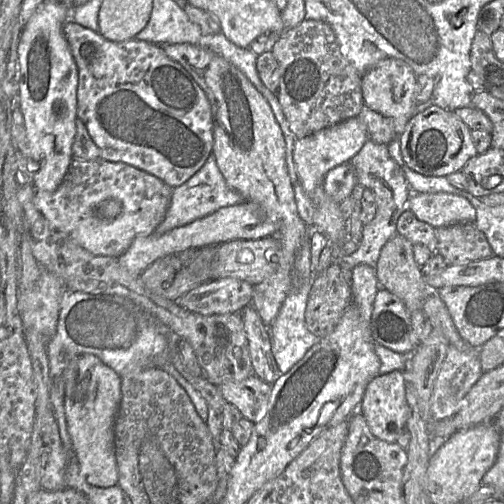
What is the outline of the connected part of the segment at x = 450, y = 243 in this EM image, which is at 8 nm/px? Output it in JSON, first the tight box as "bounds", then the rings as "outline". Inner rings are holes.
{"bounds":[437,223,494,265],"outline":[[[457,223],[437,228],[438,248],[448,265],[462,265],[494,255],[486,235],[475,223]]]}

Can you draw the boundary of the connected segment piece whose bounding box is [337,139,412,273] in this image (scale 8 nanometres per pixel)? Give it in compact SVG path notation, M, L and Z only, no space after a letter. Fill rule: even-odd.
M368 139L349 163L355 170L357 181L364 188L369 188L374 192L377 209L373 220L362 227L362 239L357 251L342 256L341 263L337 264L344 273L352 272L352 269L358 264L367 264L375 268L382 247L397 233L398 218L406 209L412 193L402 167L390 156L388 145L375 143Z

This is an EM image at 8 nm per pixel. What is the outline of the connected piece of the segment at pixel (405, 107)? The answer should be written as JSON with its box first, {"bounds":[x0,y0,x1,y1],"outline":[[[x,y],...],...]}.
{"bounds":[362,58,417,135],"outline":[[[385,58],[362,75],[363,102],[368,108],[389,118],[395,132],[400,135],[409,121],[416,114],[417,75],[404,61],[396,58]]]}

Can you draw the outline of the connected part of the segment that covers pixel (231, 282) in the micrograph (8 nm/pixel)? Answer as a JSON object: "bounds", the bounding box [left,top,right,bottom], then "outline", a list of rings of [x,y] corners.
{"bounds":[177,278,253,315],"outline":[[[237,278],[212,279],[181,296],[177,303],[201,315],[241,313],[252,303],[253,287]]]}

